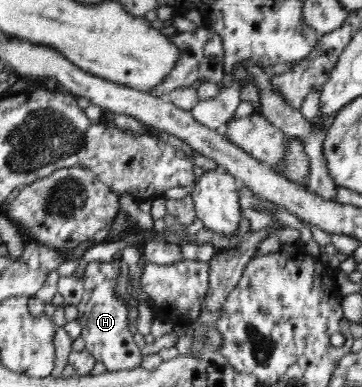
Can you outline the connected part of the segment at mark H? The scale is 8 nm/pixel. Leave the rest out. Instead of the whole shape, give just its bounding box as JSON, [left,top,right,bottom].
[77,260,142,371]

